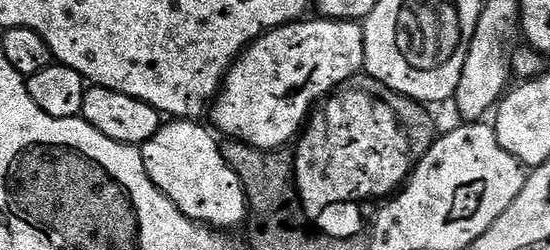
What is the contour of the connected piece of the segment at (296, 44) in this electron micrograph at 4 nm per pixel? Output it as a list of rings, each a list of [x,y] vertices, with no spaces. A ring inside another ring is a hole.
[[[305,17],[299,23],[288,23],[284,27],[268,31],[260,39],[255,39],[236,58],[236,62],[224,76],[219,95],[211,104],[211,126],[221,136],[224,134],[228,139],[237,139],[251,147],[267,151],[283,148],[292,138],[291,143],[301,134],[314,105],[343,88],[352,76],[361,74],[363,66],[364,28],[359,22]]]

